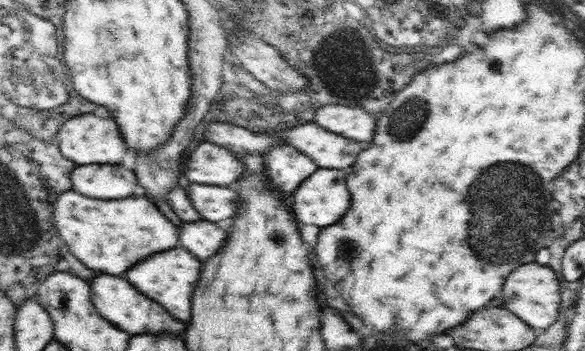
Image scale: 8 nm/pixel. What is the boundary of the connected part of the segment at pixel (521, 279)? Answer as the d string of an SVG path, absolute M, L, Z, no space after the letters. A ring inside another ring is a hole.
M528 263L528 265L516 267L505 281L504 293L502 293L504 307L510 309L514 315L518 315L524 323L530 323L537 332L541 332L558 319L561 281L549 265L542 267L538 263Z

